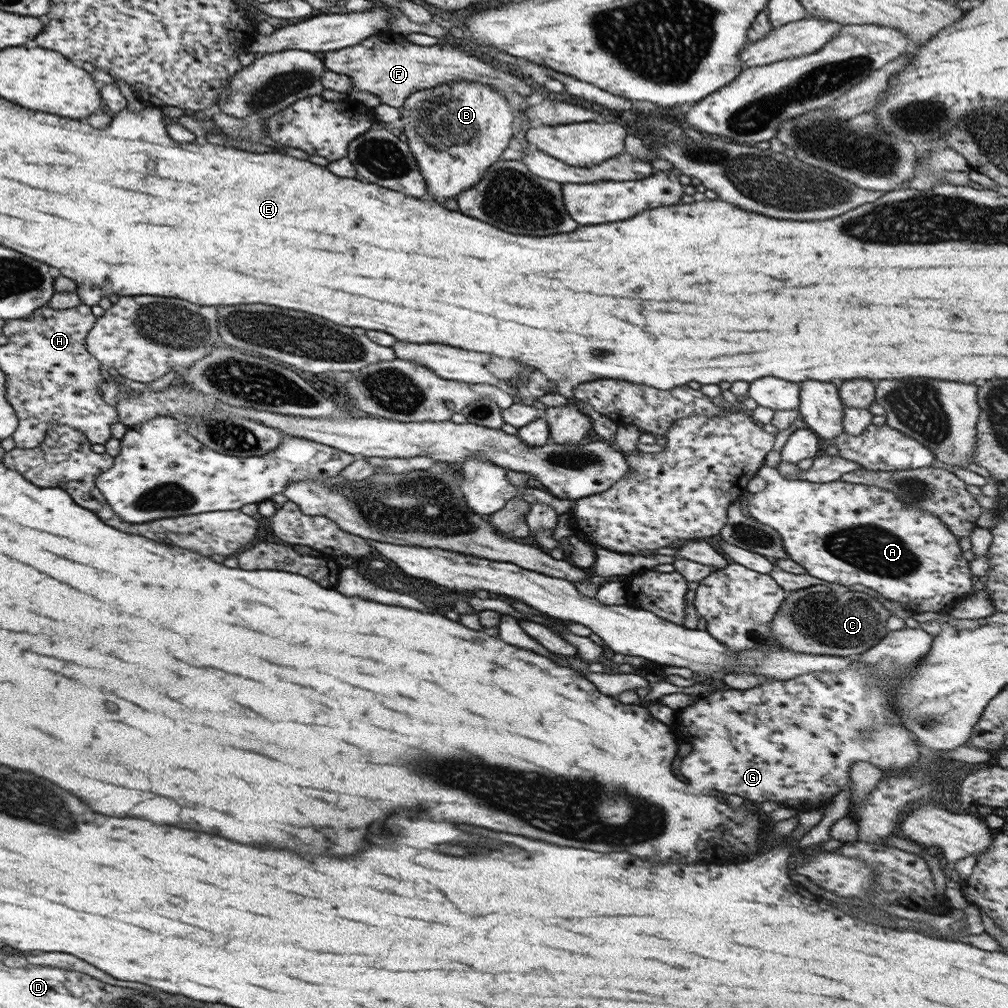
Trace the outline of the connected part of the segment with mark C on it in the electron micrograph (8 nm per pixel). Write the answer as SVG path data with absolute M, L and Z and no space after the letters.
M824 585L807 586L801 590L789 592L783 605L779 606L776 614L773 614L769 629L773 633L774 642L778 642L785 650L838 657L858 655L877 644L888 631L887 618L891 618L891 613L875 600L865 592L846 591L843 594L837 594Z

